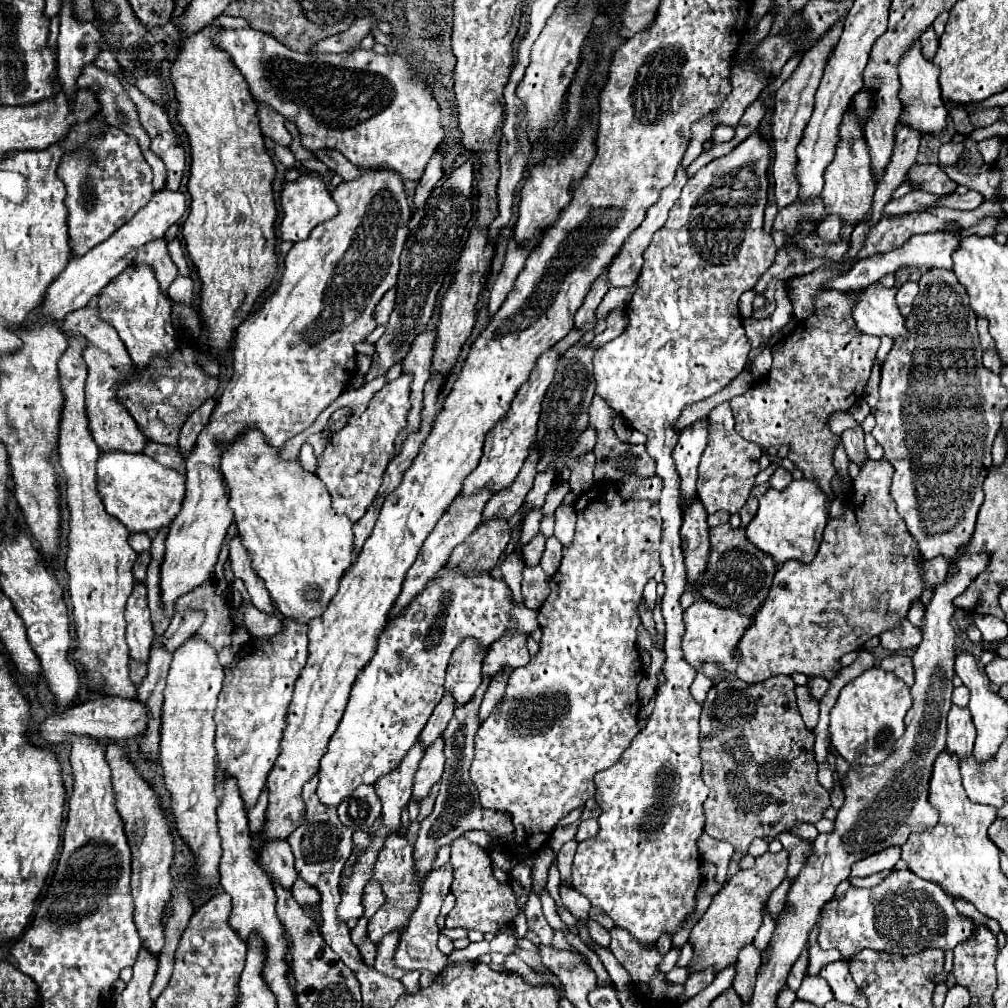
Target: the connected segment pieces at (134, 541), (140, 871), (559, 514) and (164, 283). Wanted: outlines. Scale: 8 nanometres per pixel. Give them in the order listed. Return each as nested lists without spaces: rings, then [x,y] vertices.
[[[131,533],[131,535],[129,535],[129,545],[131,545],[137,553],[149,551],[149,547],[151,547],[151,537],[149,537],[147,533]]]
[[[115,743],[107,745],[107,763],[111,767],[111,781],[115,791],[115,807],[125,825],[127,843],[131,847],[131,895],[133,895],[133,921],[141,937],[143,949],[159,957],[163,949],[163,913],[171,899],[173,877],[171,877],[171,857],[173,857],[173,839],[167,827],[165,813],[157,793],[149,787],[147,781],[139,777],[135,767],[129,763],[121,747]]]
[[[561,503],[555,509],[555,537],[561,541],[561,545],[569,545],[575,531],[575,511],[573,507]]]
[[[165,239],[151,241],[151,243],[143,245],[143,249],[137,251],[137,257],[135,257],[133,265],[147,265],[147,267],[151,267],[155,277],[157,277],[157,281],[159,281],[161,291],[165,291],[165,293],[167,293],[167,287],[177,277],[177,267],[175,267],[175,263],[169,257]]]

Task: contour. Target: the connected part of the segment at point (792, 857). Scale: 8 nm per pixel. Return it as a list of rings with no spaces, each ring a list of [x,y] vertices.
[[[782,832],[774,837],[768,836],[770,841],[778,839],[783,843],[785,849],[789,849],[789,869],[787,869],[787,877],[791,881],[795,881],[795,877],[799,875],[799,871],[803,869],[809,853],[811,853],[811,843],[801,841],[799,837],[795,837],[791,832]]]

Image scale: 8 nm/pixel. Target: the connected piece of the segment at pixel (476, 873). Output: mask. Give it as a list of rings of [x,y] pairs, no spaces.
[[[463,837],[451,843],[451,865],[455,869],[455,881],[453,881],[451,893],[457,897],[457,903],[447,915],[447,927],[449,929],[465,927],[465,929],[497,935],[501,925],[505,925],[505,921],[513,921],[519,911],[511,885],[499,883],[493,877],[489,853],[485,853],[485,849],[479,845],[465,841]]]

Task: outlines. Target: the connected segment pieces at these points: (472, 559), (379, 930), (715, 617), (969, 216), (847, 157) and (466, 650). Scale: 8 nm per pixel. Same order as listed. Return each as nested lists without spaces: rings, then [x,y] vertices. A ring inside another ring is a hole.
[[[507,519],[483,521],[465,541],[451,553],[447,567],[465,571],[491,571],[511,541]]]
[[[397,833],[387,837],[383,853],[379,853],[379,859],[375,863],[373,879],[383,885],[383,891],[387,895],[387,903],[371,917],[367,925],[367,935],[377,945],[379,937],[385,937],[387,933],[391,933],[391,929],[399,929],[399,925],[405,927],[409,921],[409,915],[417,907],[419,885],[415,885],[415,875],[413,875],[413,847],[405,837],[399,837]]]
[[[703,599],[695,601],[695,605],[691,605],[685,611],[687,633],[683,637],[683,653],[685,653],[685,659],[691,663],[691,667],[695,667],[697,672],[690,691],[700,705],[703,705],[707,691],[713,687],[713,681],[702,672],[701,667],[705,663],[721,663],[729,673],[733,673],[737,669],[737,663],[733,659],[733,649],[735,649],[737,641],[743,637],[743,633],[751,627],[751,623],[753,623],[753,615],[743,615],[735,609],[725,609],[725,607],[719,607],[715,603],[703,601]]]
[[[985,201],[983,205],[979,205],[973,211],[955,211],[955,209],[947,209],[947,207],[933,207],[933,209],[925,209],[925,211],[913,211],[913,213],[901,215],[901,217],[881,217],[879,223],[875,223],[869,229],[869,233],[865,235],[865,243],[863,243],[861,251],[857,253],[855,261],[861,261],[861,259],[873,257],[873,255],[889,253],[889,251],[901,247],[911,235],[917,235],[917,233],[931,233],[931,231],[947,229],[949,225],[957,225],[959,229],[967,229],[971,225],[977,225],[977,221],[981,221],[981,217],[991,215],[991,213],[1001,213],[1001,205]]]
[[[845,111],[839,127],[839,143],[835,149],[835,159],[825,169],[825,187],[821,197],[829,213],[839,213],[845,225],[855,225],[871,209],[873,193],[875,193],[875,177],[871,173],[871,159],[869,159],[865,137],[863,137],[863,127],[859,127],[857,115]]]
[[[463,641],[457,653],[451,655],[445,679],[445,693],[455,701],[455,707],[467,705],[481,685],[481,661],[485,653],[475,653],[475,641]]]

